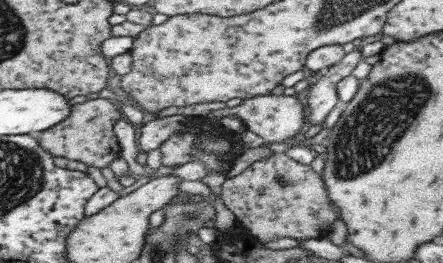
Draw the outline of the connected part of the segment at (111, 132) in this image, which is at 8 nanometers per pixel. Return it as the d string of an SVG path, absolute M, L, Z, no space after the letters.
M89 97L84 102L79 100L74 108L66 122L59 123L57 127L38 135L43 148L54 153L55 157L71 158L101 169L111 166L111 162L115 162L121 156L119 138L115 134L115 122L125 118L121 108L111 99L100 97Z

